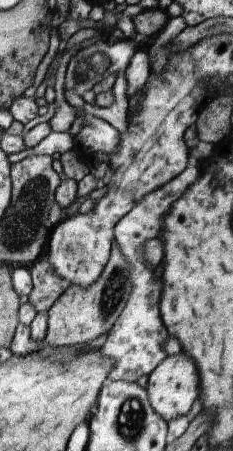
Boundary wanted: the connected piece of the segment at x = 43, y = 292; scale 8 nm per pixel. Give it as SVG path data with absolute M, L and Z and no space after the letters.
M40 258L29 266L33 282L29 301L38 311L46 311L67 288L66 281L53 269L49 258Z

